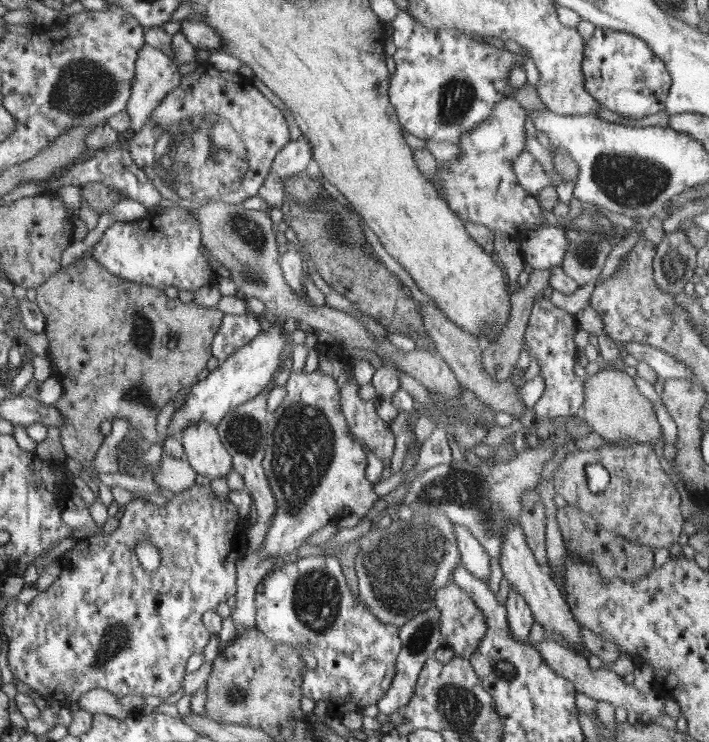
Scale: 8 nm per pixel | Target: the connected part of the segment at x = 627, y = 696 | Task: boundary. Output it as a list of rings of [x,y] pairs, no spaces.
[[[545,637],[541,642],[537,642],[533,646],[541,652],[542,659],[546,661],[546,664],[549,664],[549,667],[556,674],[563,676],[566,680],[570,680],[575,686],[575,690],[578,690],[580,694],[586,694],[586,696],[593,698],[595,701],[605,700],[615,707],[622,707],[627,711],[636,711],[642,719],[649,723],[653,723],[656,717],[666,713],[663,706],[664,700],[660,699],[656,693],[643,694],[635,688],[633,683],[627,684],[623,682],[622,676],[610,671],[610,669],[592,669],[588,665],[587,658],[568,648],[564,648],[562,644]]]

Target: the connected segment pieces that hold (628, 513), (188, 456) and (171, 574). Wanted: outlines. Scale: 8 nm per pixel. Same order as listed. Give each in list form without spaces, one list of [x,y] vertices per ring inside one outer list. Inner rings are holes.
[[[636,442],[629,448],[622,448],[615,443],[608,443],[588,452],[571,449],[553,477],[556,494],[562,496],[568,505],[590,513],[599,525],[624,540],[640,543],[654,550],[670,550],[672,544],[678,542],[684,523],[680,492],[662,469],[659,452],[654,450],[653,445]],[[592,464],[604,466],[610,474],[610,484],[599,493],[593,493],[588,488],[586,468]]]
[[[204,420],[189,424],[180,435],[184,458],[198,475],[211,480],[226,477],[233,469],[216,428],[217,425]]]
[[[196,484],[182,495],[174,495],[166,506],[156,506],[142,499],[134,499],[128,503],[118,529],[111,535],[93,534],[91,537],[77,541],[72,550],[68,550],[62,559],[62,573],[58,579],[46,590],[38,593],[29,603],[24,605],[14,597],[2,613],[3,632],[8,638],[8,665],[14,678],[20,680],[42,694],[50,704],[64,702],[76,703],[82,694],[94,689],[102,689],[115,694],[118,698],[127,694],[142,694],[143,696],[158,696],[164,700],[172,700],[182,694],[184,678],[190,674],[195,664],[201,660],[210,660],[213,657],[217,636],[206,628],[202,619],[205,612],[215,610],[220,602],[226,602],[236,592],[237,563],[250,552],[247,543],[247,528],[238,514],[238,508],[232,502],[220,502],[211,486]],[[138,544],[152,544],[160,552],[160,567],[150,572],[146,564],[142,564],[142,556],[138,556]]]

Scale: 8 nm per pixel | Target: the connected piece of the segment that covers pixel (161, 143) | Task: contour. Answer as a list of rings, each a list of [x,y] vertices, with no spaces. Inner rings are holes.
[[[210,62],[198,63],[193,72],[183,75],[180,86],[169,92],[152,113],[153,118],[140,131],[135,131],[126,148],[162,198],[190,209],[214,202],[238,204],[258,194],[273,166],[273,159],[288,144],[290,136],[282,112],[252,82],[251,77],[220,71]]]

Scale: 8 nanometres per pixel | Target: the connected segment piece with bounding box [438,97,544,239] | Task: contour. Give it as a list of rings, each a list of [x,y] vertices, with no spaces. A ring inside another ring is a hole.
[[[505,98],[494,108],[484,123],[473,131],[461,136],[458,147],[460,154],[456,160],[438,166],[439,184],[442,195],[446,195],[449,207],[462,219],[484,224],[492,232],[500,231],[518,239],[518,234],[538,230],[544,226],[544,207],[538,198],[530,196],[521,184],[516,182],[513,162],[526,150],[525,122],[528,112],[516,100]]]

